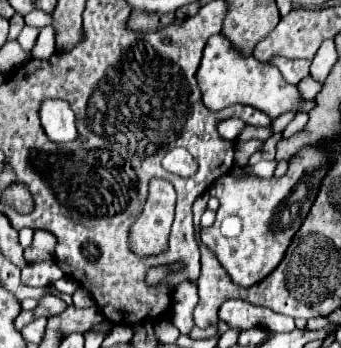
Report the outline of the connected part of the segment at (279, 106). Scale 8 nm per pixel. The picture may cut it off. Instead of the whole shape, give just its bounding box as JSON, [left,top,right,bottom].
[197,34,315,120]

